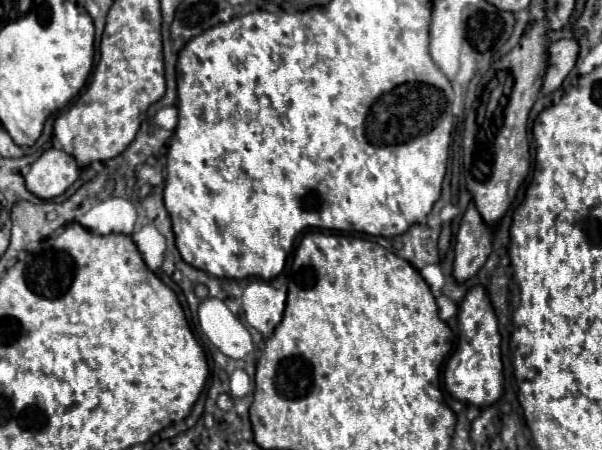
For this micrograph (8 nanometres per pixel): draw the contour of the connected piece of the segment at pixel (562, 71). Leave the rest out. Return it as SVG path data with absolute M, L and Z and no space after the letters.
M559 39L549 45L549 67L543 81L545 95L561 87L563 79L575 67L577 57L579 57L579 43L575 39Z

